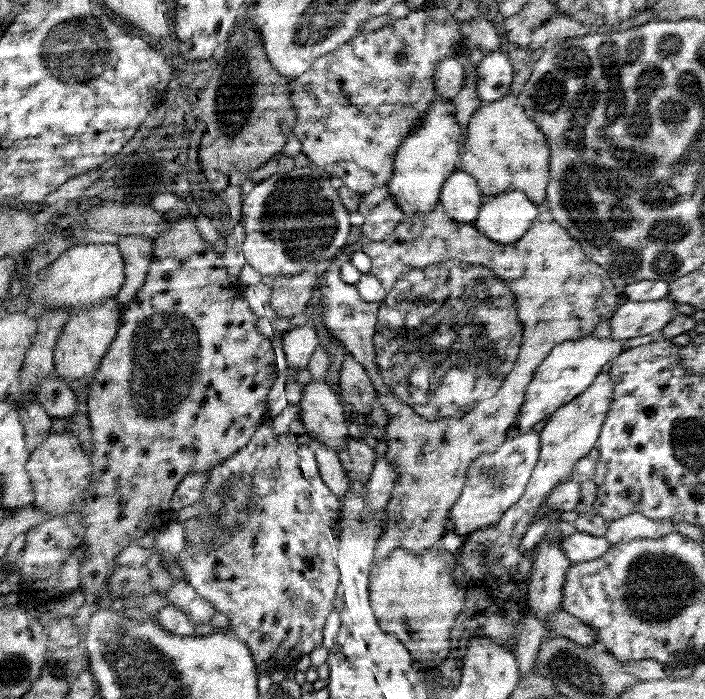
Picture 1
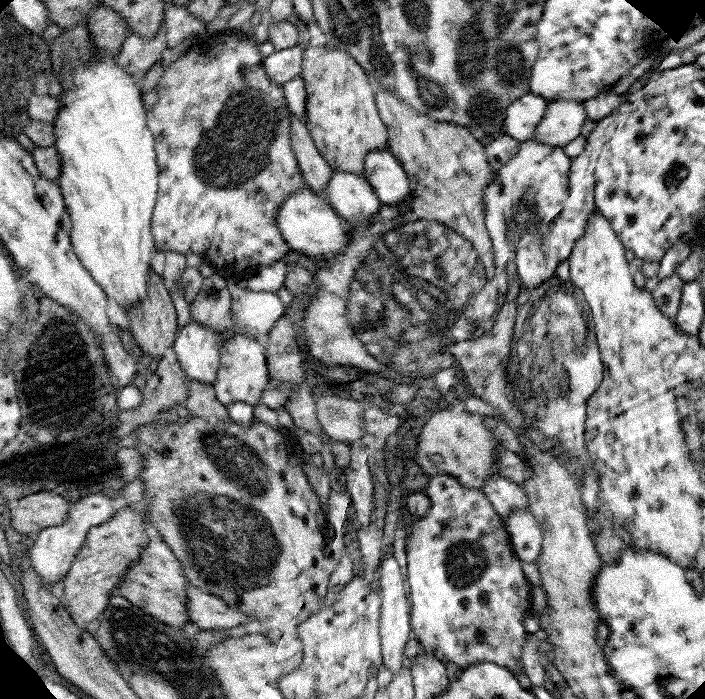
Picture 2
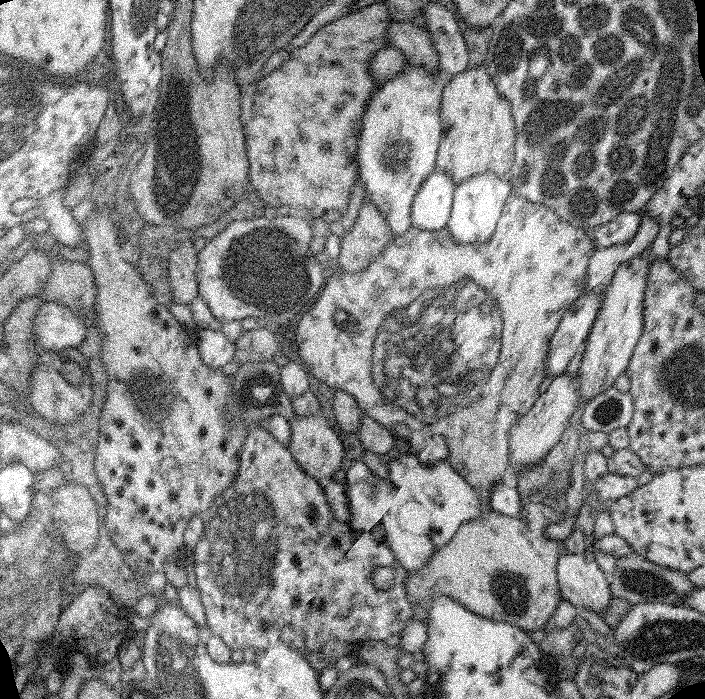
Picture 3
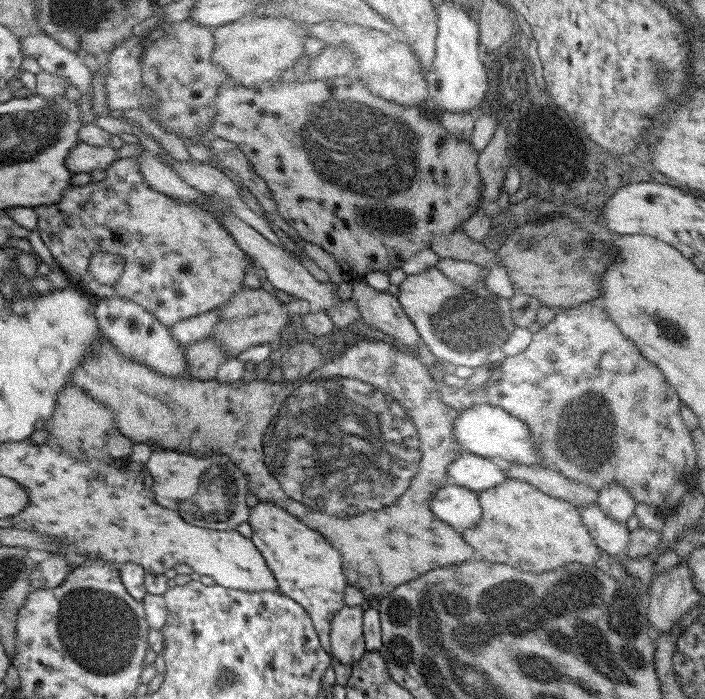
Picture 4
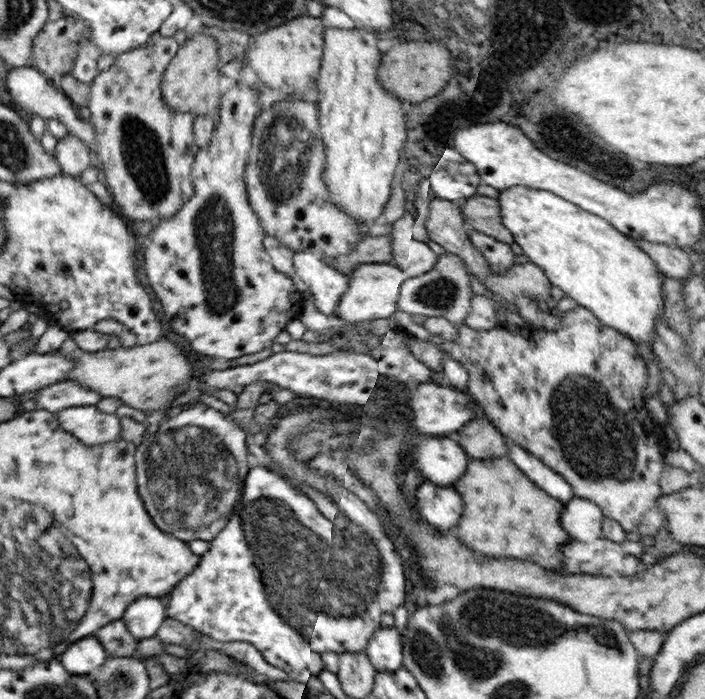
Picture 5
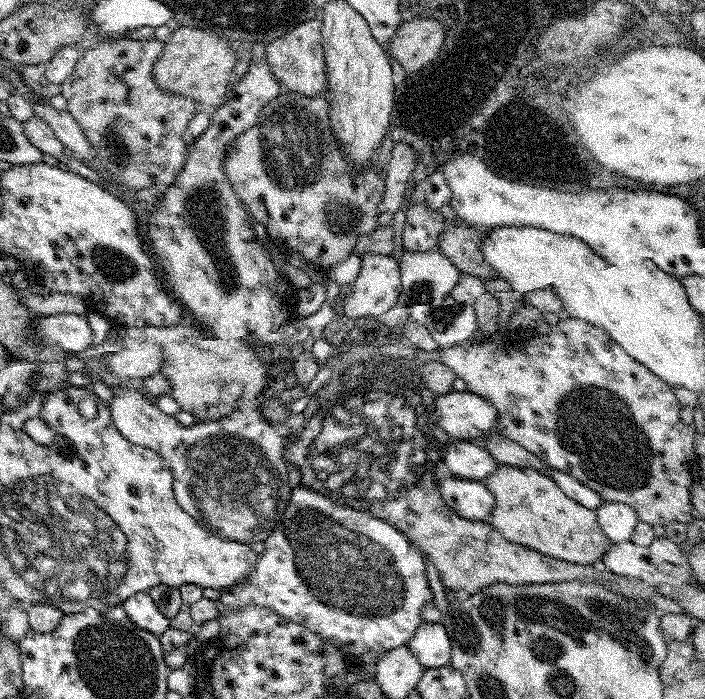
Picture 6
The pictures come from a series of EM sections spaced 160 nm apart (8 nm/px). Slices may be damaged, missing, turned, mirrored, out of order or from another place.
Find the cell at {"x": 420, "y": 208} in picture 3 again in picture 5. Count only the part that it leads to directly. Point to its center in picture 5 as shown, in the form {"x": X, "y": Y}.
{"x": 441, "y": 461}

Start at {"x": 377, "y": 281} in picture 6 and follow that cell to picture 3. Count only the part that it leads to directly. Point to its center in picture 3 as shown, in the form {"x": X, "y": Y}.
{"x": 264, "y": 269}

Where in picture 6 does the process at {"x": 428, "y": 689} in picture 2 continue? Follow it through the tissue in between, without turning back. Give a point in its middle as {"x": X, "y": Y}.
{"x": 2, "y": 138}

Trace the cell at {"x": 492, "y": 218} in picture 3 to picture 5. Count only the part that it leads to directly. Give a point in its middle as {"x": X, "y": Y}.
{"x": 442, "y": 506}

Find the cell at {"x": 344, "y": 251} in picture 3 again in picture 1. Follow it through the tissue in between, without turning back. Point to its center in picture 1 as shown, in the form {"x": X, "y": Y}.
{"x": 385, "y": 217}

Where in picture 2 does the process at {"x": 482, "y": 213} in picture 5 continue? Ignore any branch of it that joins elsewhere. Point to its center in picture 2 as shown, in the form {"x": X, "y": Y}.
{"x": 154, "y": 324}

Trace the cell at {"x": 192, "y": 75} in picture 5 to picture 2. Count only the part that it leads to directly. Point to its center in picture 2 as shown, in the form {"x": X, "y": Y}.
{"x": 246, "y": 670}

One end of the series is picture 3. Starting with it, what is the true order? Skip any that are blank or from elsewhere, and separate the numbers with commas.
3, 1, 4, 2, 6, 5

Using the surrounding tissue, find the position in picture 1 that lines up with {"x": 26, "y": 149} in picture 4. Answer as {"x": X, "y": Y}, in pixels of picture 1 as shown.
{"x": 184, "y": 697}

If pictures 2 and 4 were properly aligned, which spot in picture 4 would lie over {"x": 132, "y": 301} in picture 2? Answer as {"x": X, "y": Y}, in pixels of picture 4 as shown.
{"x": 554, "y": 256}

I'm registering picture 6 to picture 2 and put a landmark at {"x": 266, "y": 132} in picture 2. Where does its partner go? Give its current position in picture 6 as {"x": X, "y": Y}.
{"x": 590, "y": 456}

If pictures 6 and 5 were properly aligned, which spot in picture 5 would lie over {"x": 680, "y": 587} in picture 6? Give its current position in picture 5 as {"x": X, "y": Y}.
{"x": 661, "y": 588}

